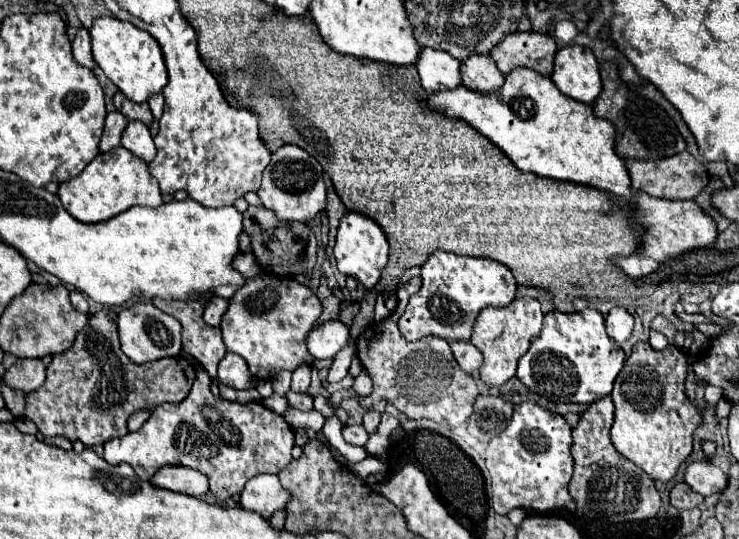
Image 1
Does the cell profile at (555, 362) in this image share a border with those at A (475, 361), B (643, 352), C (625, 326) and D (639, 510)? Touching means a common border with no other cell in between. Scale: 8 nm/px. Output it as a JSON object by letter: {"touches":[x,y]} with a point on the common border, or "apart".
{"A":"apart","B":{"touches":[617,375]},"C":{"touches":[608,334]},"D":{"touches":[599,399]}}

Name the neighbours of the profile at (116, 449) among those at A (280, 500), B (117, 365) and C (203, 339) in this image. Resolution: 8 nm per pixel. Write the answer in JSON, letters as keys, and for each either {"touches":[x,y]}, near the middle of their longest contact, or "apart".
{"A":{"touches":[257,475]},"B":{"touches":[184,398]},"C":{"touches":[206,371]}}

